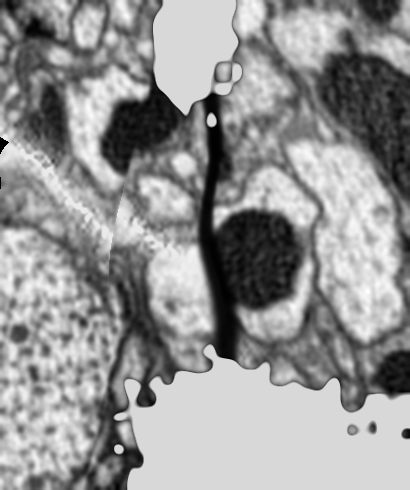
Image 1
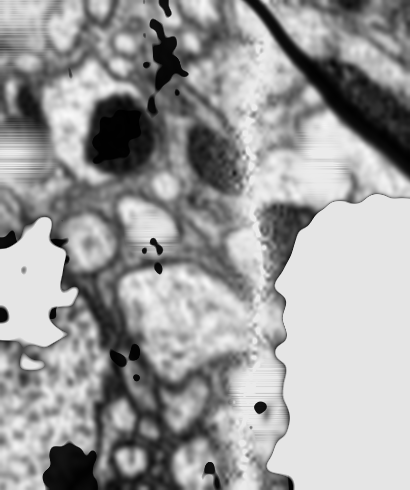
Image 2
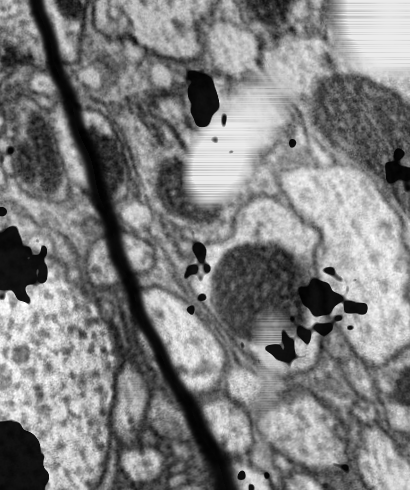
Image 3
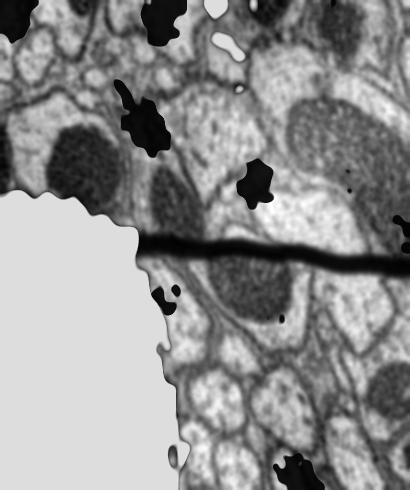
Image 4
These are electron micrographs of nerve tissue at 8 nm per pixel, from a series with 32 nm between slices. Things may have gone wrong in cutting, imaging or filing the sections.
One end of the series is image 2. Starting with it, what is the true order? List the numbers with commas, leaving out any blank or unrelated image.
2, 4, 1, 3

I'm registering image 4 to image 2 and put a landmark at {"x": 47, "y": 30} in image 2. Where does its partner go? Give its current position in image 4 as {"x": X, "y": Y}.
{"x": 16, "y": 61}

